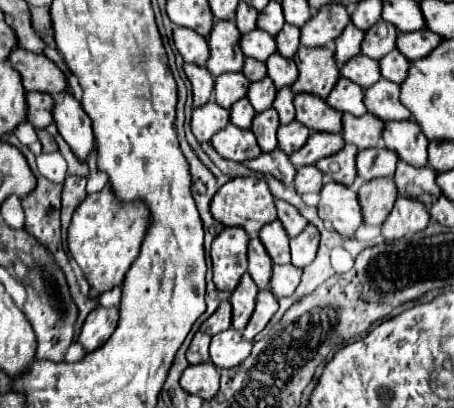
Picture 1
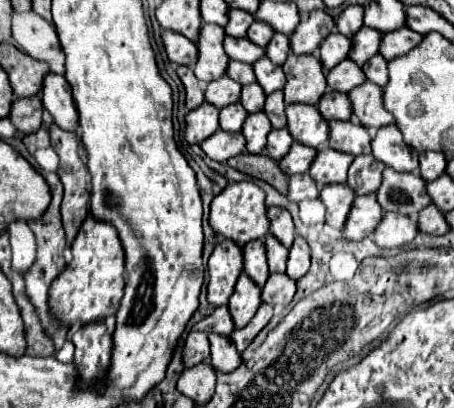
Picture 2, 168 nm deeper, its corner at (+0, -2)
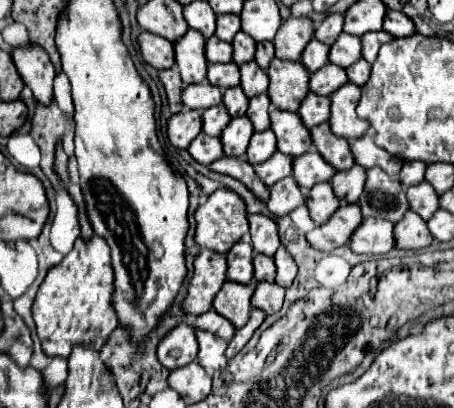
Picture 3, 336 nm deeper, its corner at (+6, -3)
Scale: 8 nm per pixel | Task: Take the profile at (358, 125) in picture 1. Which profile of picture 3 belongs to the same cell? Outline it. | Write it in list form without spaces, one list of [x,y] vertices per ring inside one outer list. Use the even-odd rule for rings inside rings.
[[[322,122],[314,128],[310,128],[310,136],[312,136],[312,144],[320,152],[320,156],[334,170],[340,172],[340,170],[350,170],[354,166],[354,158],[352,158],[352,152],[348,148],[348,140],[332,134],[328,122]]]

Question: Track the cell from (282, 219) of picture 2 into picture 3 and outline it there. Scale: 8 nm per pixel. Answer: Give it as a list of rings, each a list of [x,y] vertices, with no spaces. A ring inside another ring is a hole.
[[[250,214],[248,224],[250,224],[248,234],[250,234],[254,250],[260,254],[266,254],[266,256],[274,256],[274,252],[280,246],[276,222],[264,214]]]

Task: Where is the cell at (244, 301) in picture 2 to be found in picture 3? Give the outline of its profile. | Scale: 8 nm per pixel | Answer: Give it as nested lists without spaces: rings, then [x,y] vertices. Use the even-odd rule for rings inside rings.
[[[224,282],[222,290],[214,298],[214,310],[228,318],[236,328],[242,328],[244,322],[248,322],[250,312],[250,296],[254,288],[250,284],[238,284],[238,282]]]

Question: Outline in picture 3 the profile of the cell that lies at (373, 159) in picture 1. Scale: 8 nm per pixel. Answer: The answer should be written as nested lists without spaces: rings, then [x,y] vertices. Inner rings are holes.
[[[354,164],[352,170],[346,172],[336,172],[330,180],[334,194],[338,200],[346,200],[348,204],[358,202],[362,190],[364,190],[364,178],[366,178],[366,170],[358,164]]]

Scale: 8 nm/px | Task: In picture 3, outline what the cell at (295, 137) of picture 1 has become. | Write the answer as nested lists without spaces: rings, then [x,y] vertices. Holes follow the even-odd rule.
[[[272,130],[254,132],[246,150],[246,158],[248,162],[252,162],[252,166],[256,166],[260,162],[266,162],[274,152],[276,152],[276,138]]]

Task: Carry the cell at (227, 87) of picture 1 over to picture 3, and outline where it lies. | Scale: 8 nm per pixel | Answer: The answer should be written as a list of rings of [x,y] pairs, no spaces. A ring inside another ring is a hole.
[[[190,84],[182,90],[182,104],[190,110],[206,110],[222,102],[222,90],[212,84]]]

